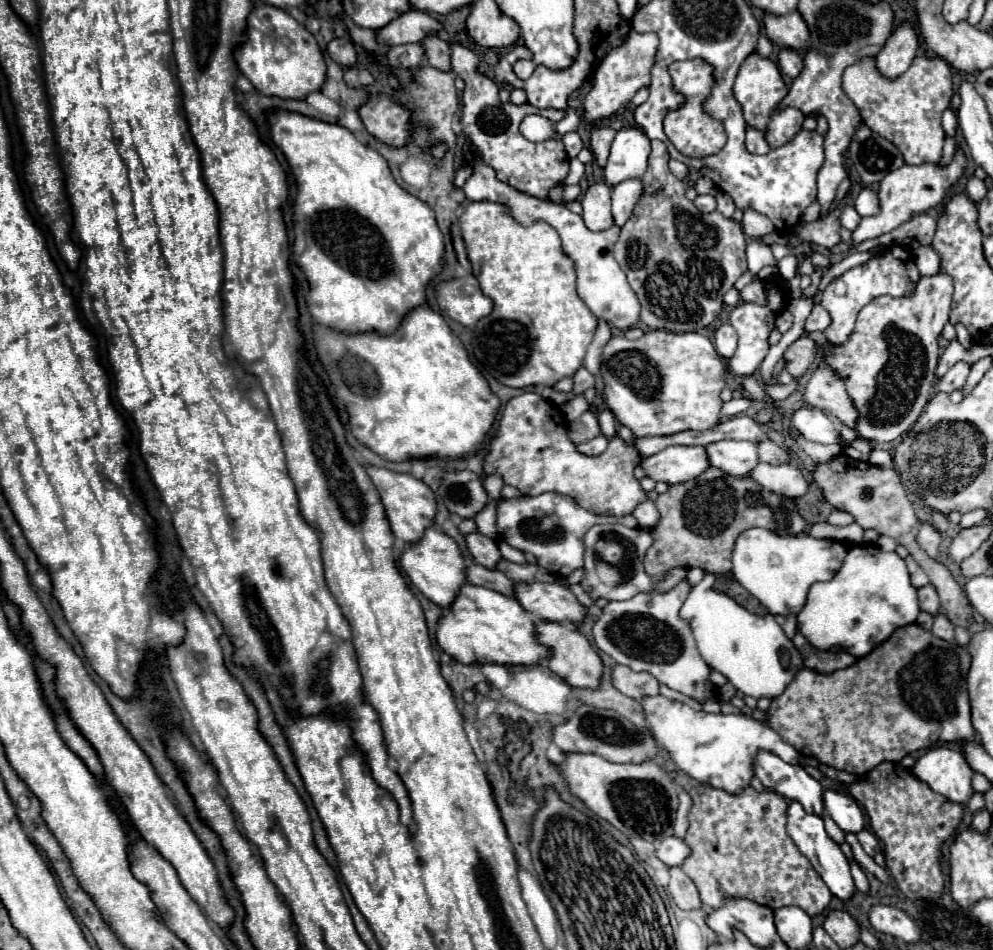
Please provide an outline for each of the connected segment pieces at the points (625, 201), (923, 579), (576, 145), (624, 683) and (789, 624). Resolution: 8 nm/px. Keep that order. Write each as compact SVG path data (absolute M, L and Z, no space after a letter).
M624 180L612 188L612 214L616 226L626 224L632 214L632 208L642 196L642 180Z
M912 556L906 558L906 566L908 566L908 572L910 572L910 578L912 578L912 586L914 588L922 588L922 586L926 586L930 582L928 576L926 576L926 572L916 564L916 560Z
M568 132L568 134L564 134L564 136L562 136L562 142L564 142L564 148L566 148L566 152L568 152L570 158L574 158L574 156L584 148L578 132Z
M616 664L612 672L612 680L614 686L630 698L642 700L646 696L658 696L658 680L648 672L634 672L626 666Z
M788 614L788 616L776 616L778 624L782 626L782 630L786 632L788 638L792 638L796 634L796 616L794 614Z

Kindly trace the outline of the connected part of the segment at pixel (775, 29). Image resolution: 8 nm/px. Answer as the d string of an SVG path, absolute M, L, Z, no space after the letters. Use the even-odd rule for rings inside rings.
M798 10L786 16L770 16L770 12L764 12L762 22L764 22L766 36L780 48L792 48L804 52L810 46L808 28Z

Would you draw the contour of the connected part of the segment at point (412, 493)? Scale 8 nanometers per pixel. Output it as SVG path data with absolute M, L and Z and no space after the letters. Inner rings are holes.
M366 466L366 470L368 470L374 486L378 488L384 506L386 506L386 514L388 514L394 536L406 544L420 542L420 538L424 536L424 530L430 528L436 518L438 502L436 502L434 492L422 480L418 480L410 474L396 474L386 468L376 468L376 466Z

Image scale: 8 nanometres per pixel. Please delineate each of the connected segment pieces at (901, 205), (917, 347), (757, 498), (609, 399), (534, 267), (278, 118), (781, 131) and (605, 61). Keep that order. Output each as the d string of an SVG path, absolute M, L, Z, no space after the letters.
M956 150L952 162L946 168L940 168L938 164L922 164L922 166L904 164L902 168L890 172L878 184L878 206L880 206L880 212L876 216L866 216L866 218L860 220L858 228L852 232L852 246L858 246L864 240L878 238L878 236L898 228L900 224L908 222L910 216L938 206L944 200L948 188L952 184L956 184L956 180L964 172L964 168L966 168L966 156L964 156L962 150Z
M938 272L924 276L912 296L878 296L860 310L850 340L830 352L828 364L844 380L858 408L856 430L862 438L892 442L904 436L922 414L936 384L938 338L948 322L952 292L952 276Z
M708 468L696 480L670 486L668 492L656 498L656 508L662 518L650 530L654 546L648 550L644 560L648 576L660 580L668 570L678 566L702 568L718 576L718 592L726 592L748 610L756 608L758 616L768 614L768 610L734 580L732 550L736 538L750 528L766 528L780 536L800 534L806 522L798 514L792 498L768 492L752 478L734 478L718 468Z
M650 330L640 340L628 340L624 336L612 336L604 348L602 378L604 378L604 400L614 412L616 420L628 426L636 438L646 436L668 436L684 430L710 430L720 422L722 398L720 392L726 388L726 366L712 342L698 332L662 332Z
M480 200L468 202L466 212L460 216L462 238L472 270L480 280L482 292L494 302L492 314L474 326L474 356L478 366L504 386L552 386L564 376L574 376L574 372L582 366L586 348L594 338L598 318L590 312L590 308L586 308L576 292L574 262L562 252L558 232L542 220L522 226L508 212L510 208L506 208L506 204Z
M274 110L270 114L270 126L272 126L272 140L286 154L286 158L290 162L290 168L292 168L292 172L296 176L296 182L298 182L298 196L296 196L296 208L294 208L294 212L296 212L294 256L296 256L298 266L304 270L304 274L306 274L306 278L310 282L310 292L306 296L306 302L308 302L308 310L310 310L312 318L318 324L328 326L328 328L332 328L336 332L342 332L342 334L376 332L380 336L388 336L388 334L396 332L396 328L400 326L404 316L410 310L414 310L414 308L418 308L418 306L422 306L426 302L426 286L444 268L444 238L442 238L442 232L440 232L440 228L436 224L432 208L426 202L422 202L420 198L408 194L402 186L398 186L396 180L390 174L390 168L388 168L386 160L376 150L372 150L370 146L358 142L348 128L342 128L338 124L320 122L320 120L314 120L314 118L308 118L308 116L302 116L302 114L294 114L294 112L286 112L286 110Z
M756 52L750 54L744 64L738 70L736 82L734 82L734 98L742 108L742 116L746 120L746 124L754 130L762 130L766 134L766 142L770 144L770 148L778 148L782 144L788 144L800 130L802 130L802 122L804 122L804 114L798 108L780 108L780 102L784 100L784 96L788 94L788 88L780 76L778 66L772 60L760 58Z
M630 28L630 32L622 38L622 44L612 48L600 60L598 68L594 70L596 84L594 84L592 92L586 96L586 100L584 100L586 120L590 124L596 124L604 116L614 114L618 108L628 106L630 98L640 88L648 88L650 86L650 70L654 66L656 52L658 52L658 36L654 32L642 32L640 34L640 32L634 32L634 28Z

